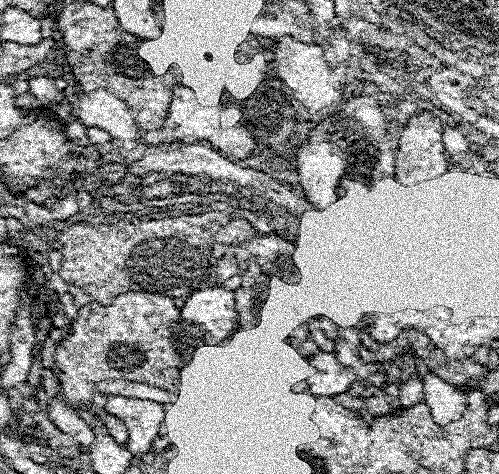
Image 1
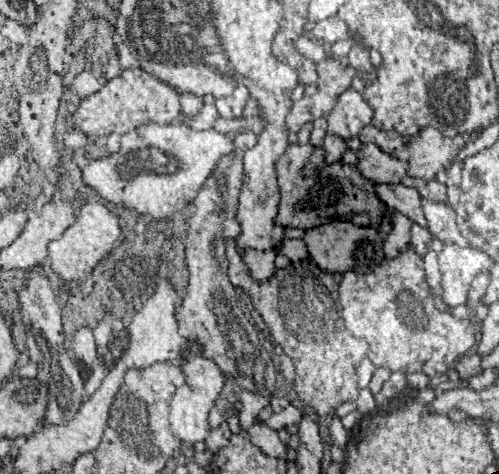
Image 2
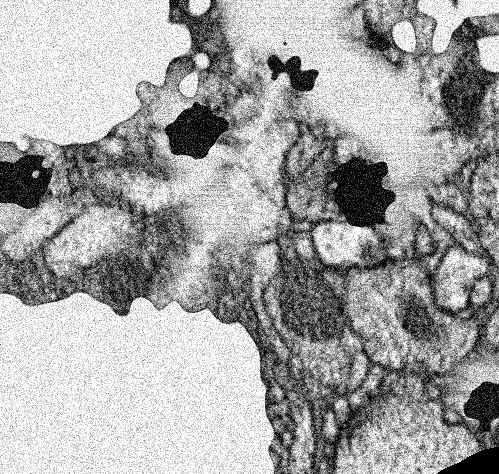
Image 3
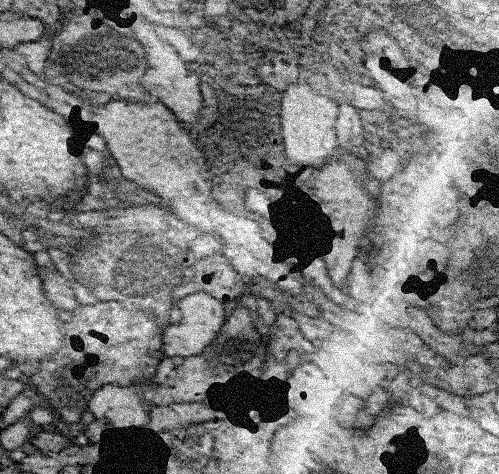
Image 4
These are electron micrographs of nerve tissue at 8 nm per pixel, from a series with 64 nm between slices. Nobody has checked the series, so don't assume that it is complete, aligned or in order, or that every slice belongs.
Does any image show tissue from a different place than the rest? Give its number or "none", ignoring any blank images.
none

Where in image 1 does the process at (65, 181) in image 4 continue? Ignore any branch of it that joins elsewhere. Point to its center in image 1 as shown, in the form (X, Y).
(38, 148)

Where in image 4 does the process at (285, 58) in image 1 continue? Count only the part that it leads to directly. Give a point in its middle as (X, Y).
(308, 119)

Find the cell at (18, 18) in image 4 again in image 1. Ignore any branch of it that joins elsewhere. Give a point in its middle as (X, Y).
(20, 27)

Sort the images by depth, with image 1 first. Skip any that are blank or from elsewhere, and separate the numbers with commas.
1, 2, 3, 4

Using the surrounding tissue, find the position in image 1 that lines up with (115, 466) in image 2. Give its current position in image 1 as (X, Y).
(89, 25)

